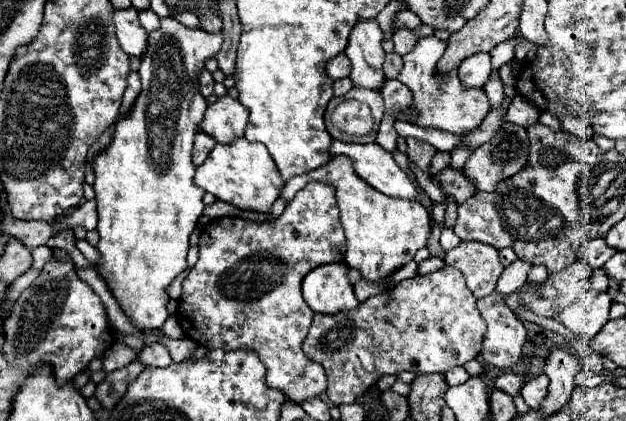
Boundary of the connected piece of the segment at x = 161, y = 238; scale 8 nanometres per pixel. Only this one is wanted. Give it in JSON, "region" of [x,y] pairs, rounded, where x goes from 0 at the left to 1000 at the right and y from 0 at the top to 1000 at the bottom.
{"region":[[[265,40],[265,45],[256,45],[259,59],[256,69],[243,74],[240,78],[240,102],[236,102],[236,121],[233,131],[227,135],[227,154],[224,154],[224,183],[227,183],[227,221],[224,230],[217,235],[211,264],[201,273],[201,278],[192,278],[185,287],[185,316],[182,316],[182,335],[179,344],[169,349],[166,363],[160,363],[150,382],[150,454],[153,454],[153,482],[157,482],[157,558],[160,558],[160,572],[153,582],[157,601],[160,601],[160,620],[153,620],[153,648],[166,663],[166,672],[173,677],[176,696],[179,701],[188,701],[188,720],[198,739],[198,748],[208,758],[208,767],[220,781],[220,786],[243,786],[243,781],[256,781],[262,772],[262,762],[268,758],[268,696],[265,696],[265,682],[278,667],[278,658],[284,658],[291,644],[297,644],[297,601],[300,601],[300,587],[304,587],[304,553],[310,549],[319,511],[326,506],[326,482],[323,482],[323,468],[326,468],[326,449],[313,444],[310,439],[310,411],[313,401],[307,401],[307,344],[310,344],[310,321],[313,321],[313,306],[316,306],[316,292],[323,287],[326,278],[326,264],[329,264],[329,235],[316,221],[316,207],[313,207],[313,188],[319,178],[319,169],[326,164],[326,145],[332,135],[342,135],[355,107],[355,83],[345,83],[345,78],[329,78],[323,69],[300,69],[294,64],[291,55]]]}

